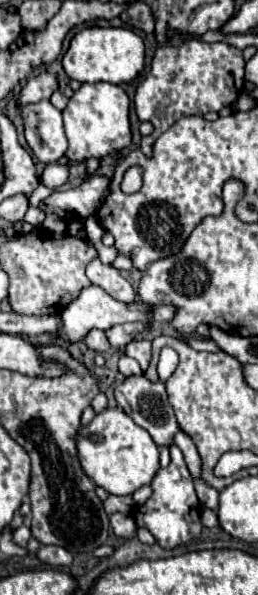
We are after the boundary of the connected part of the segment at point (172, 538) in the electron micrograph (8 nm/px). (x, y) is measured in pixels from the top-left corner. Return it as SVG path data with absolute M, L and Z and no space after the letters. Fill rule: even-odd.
M172 445L170 447L170 465L166 469L160 469L156 473L156 477L152 479L152 497L134 509L134 519L138 523L138 527L146 527L150 529L150 533L156 537L156 541L164 547L164 549L174 549L180 543L188 543L200 537L200 503L194 491L194 483L190 477L190 471L184 463L184 455L182 451Z

